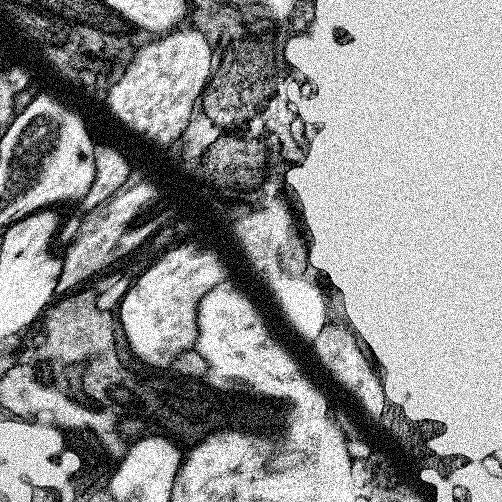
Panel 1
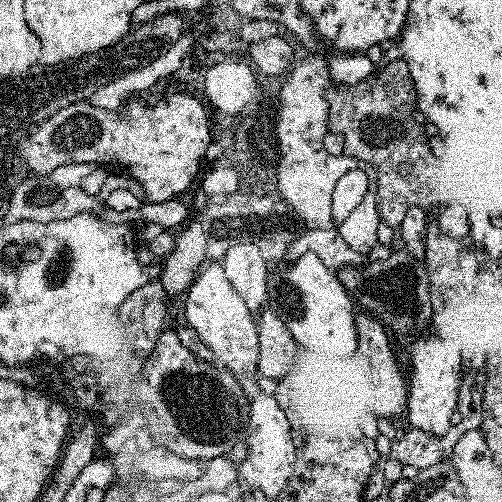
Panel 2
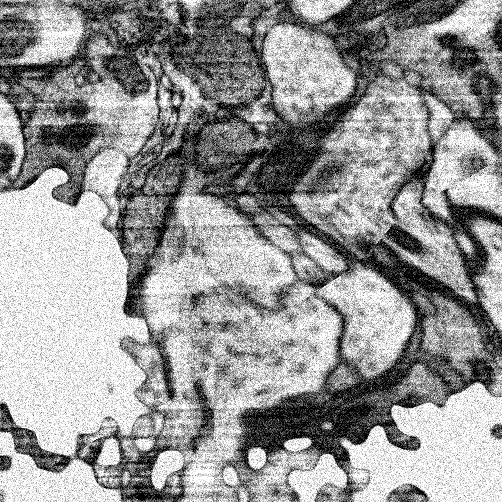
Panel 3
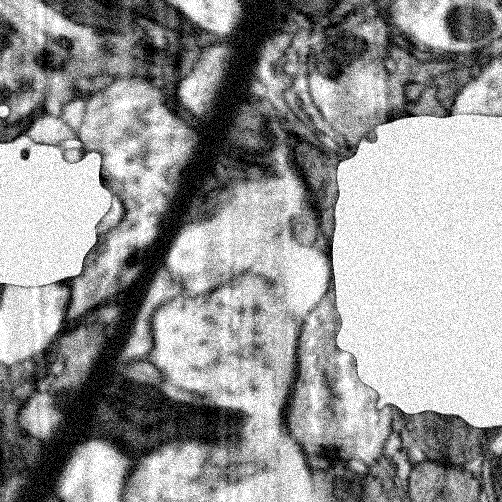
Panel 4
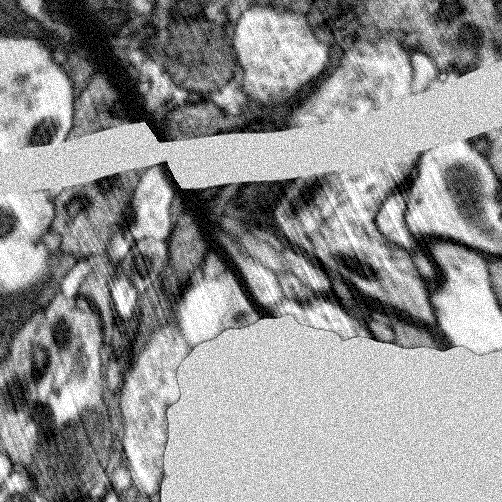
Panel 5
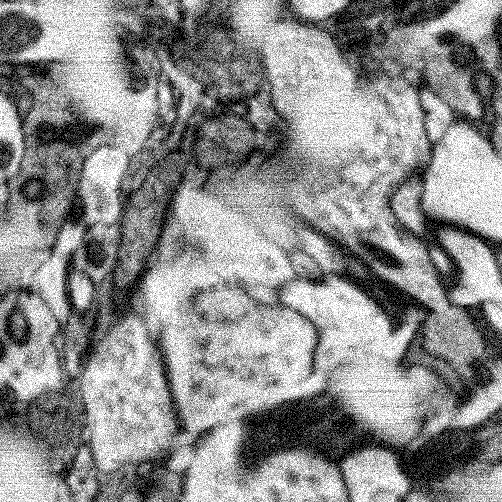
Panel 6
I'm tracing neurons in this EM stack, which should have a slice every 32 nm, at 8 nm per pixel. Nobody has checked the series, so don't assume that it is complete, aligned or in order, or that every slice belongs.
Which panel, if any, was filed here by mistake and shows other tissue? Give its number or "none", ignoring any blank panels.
2

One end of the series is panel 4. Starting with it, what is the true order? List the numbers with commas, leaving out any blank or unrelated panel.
4, 1, 5, 3, 6

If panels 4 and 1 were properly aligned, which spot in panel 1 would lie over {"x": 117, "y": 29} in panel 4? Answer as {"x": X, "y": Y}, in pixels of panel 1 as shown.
{"x": 58, "y": 40}

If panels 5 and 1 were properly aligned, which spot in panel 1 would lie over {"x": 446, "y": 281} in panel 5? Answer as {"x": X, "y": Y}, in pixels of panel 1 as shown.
{"x": 45, "y": 252}

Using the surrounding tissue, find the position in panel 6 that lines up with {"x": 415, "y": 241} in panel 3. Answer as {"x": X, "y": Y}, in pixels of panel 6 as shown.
{"x": 390, "y": 255}

